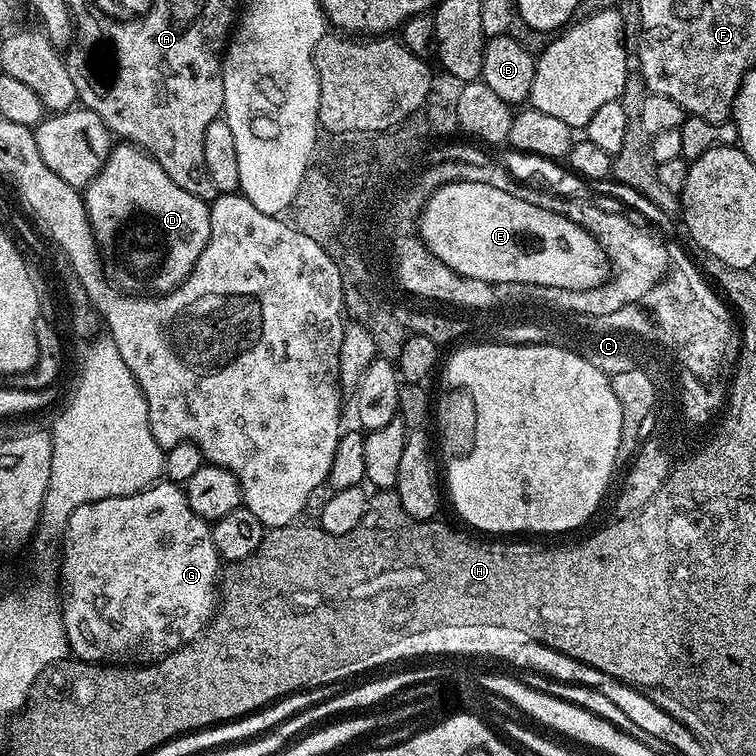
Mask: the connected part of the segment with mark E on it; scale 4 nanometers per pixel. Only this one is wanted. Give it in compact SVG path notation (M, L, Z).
M454 181L429 195L418 216L418 236L446 266L482 282L530 283L576 292L598 288L609 279L607 254L585 228L482 182Z

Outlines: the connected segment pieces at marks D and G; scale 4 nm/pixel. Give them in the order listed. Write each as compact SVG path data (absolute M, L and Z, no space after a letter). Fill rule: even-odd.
M117 143L102 170L83 189L82 195L105 273L113 281L121 280L132 288L141 288L144 294L174 291L194 270L212 233L209 205L182 190L182 186L174 183L170 174L166 174L166 170L154 162L154 158L147 156L134 144Z
M157 482L129 496L104 496L101 500L91 500L73 510L64 527L62 551L58 556L58 580L62 588L64 584L64 596L62 592L62 599L59 601L60 618L64 621L68 647L75 659L86 660L89 664L109 666L147 666L155 664L164 656L169 656L171 652L177 652L181 646L189 644L191 640L204 633L218 607L218 585L222 580L222 561L214 546L209 521L194 514L188 501L187 491L179 484Z

